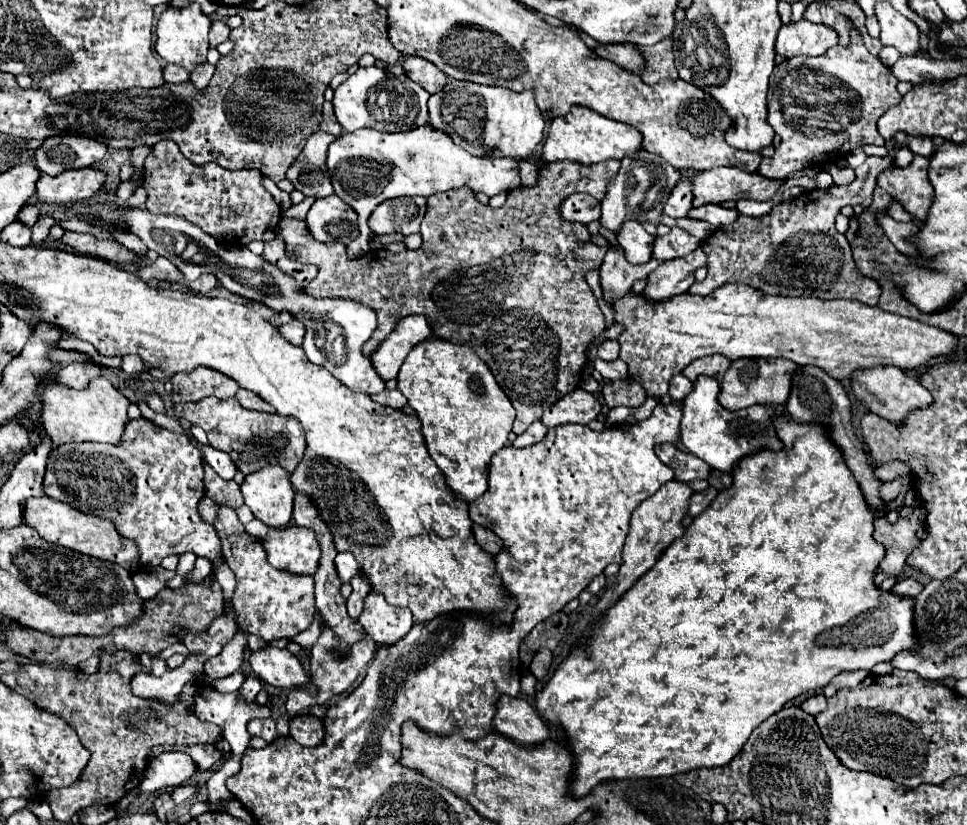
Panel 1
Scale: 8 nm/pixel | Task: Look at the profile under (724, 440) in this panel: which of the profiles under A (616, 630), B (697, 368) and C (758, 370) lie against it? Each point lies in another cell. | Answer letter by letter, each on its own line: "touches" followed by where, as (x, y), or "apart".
A: touches (765, 449)
B: touches (708, 375)
C: touches (746, 406)

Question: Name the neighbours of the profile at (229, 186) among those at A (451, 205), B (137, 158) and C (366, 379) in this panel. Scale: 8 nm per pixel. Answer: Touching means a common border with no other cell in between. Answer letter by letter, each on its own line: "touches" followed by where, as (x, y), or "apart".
A: touches (277, 226)
B: touches (145, 158)
C: touches (196, 225)

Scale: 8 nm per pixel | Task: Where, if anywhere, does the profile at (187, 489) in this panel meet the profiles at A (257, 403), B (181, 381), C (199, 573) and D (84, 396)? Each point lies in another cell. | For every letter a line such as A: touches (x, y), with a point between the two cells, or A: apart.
A: apart
B: apart
C: touches (205, 558)
D: touches (96, 441)

